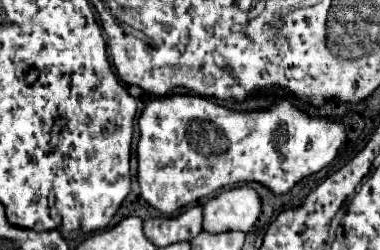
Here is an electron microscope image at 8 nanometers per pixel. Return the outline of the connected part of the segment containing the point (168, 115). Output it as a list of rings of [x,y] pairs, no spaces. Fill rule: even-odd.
[[[177,94],[167,98],[151,98],[139,118],[139,130],[137,180],[141,196],[149,206],[165,216],[175,214],[201,198],[209,198],[219,188],[247,182],[259,182],[265,188],[271,188],[271,194],[275,196],[289,194],[299,180],[329,166],[345,140],[345,126],[341,122],[305,114],[303,108],[295,106],[289,98],[277,98],[277,104],[271,108],[255,112],[233,112],[203,96]]]

